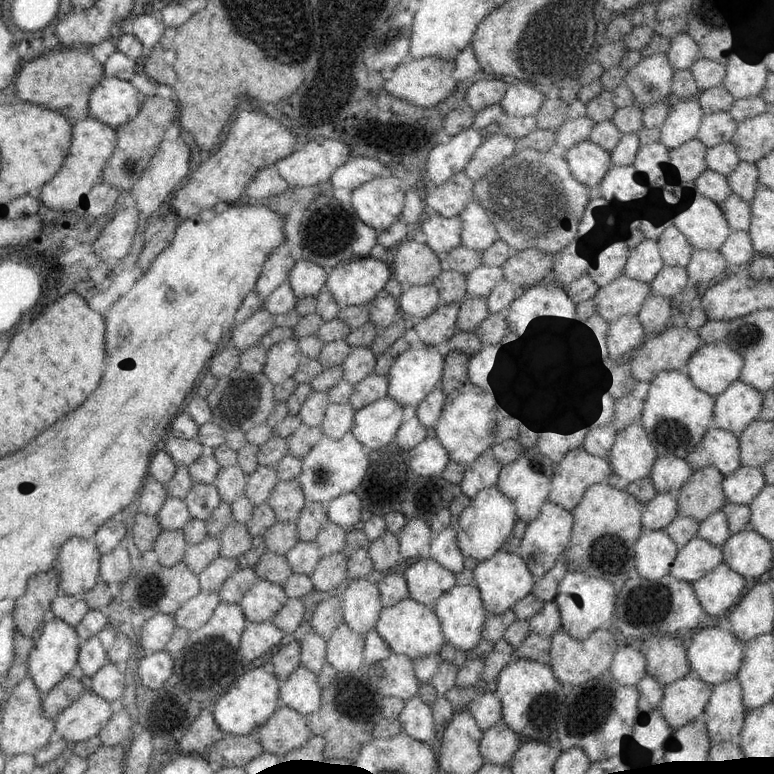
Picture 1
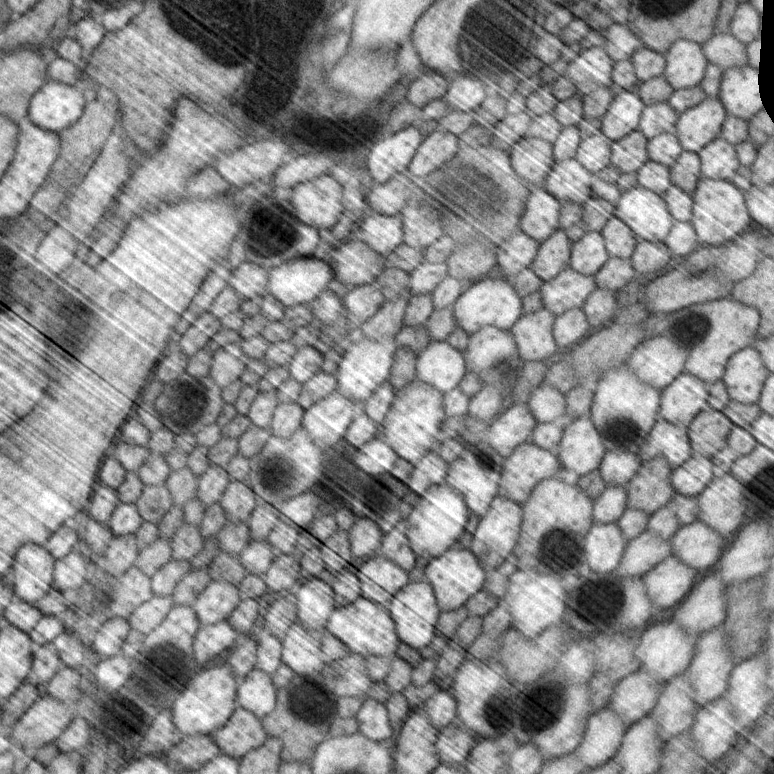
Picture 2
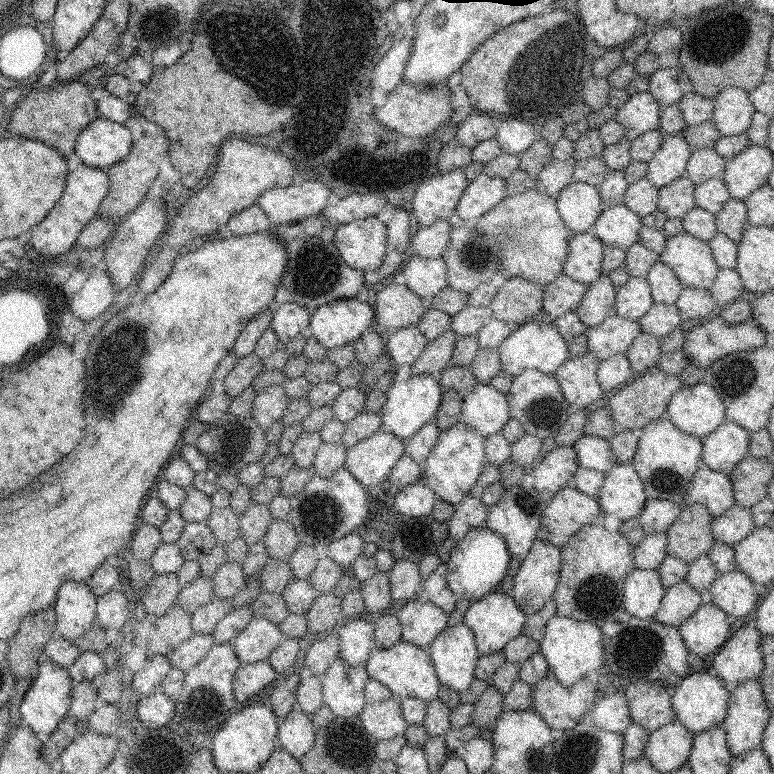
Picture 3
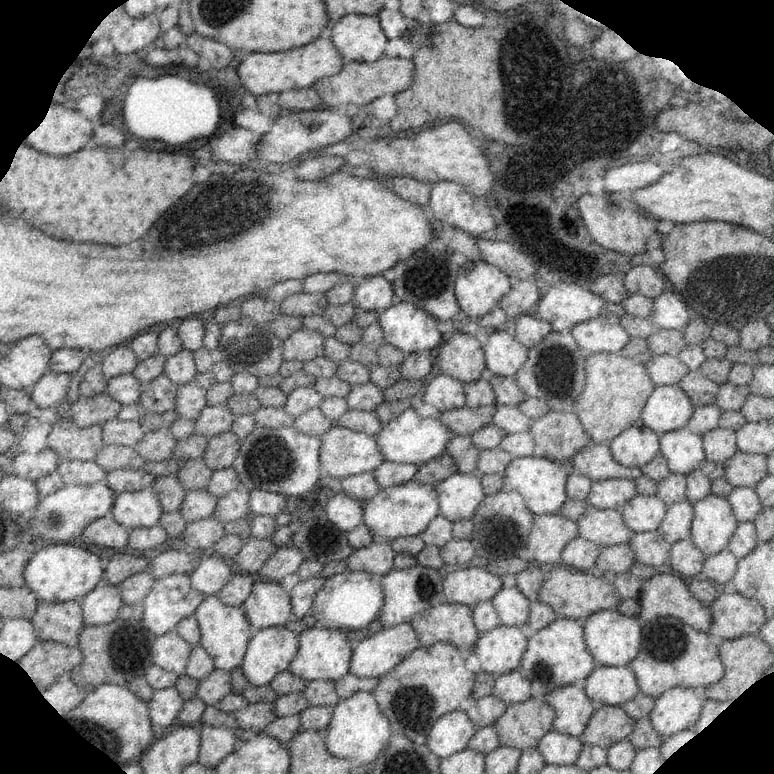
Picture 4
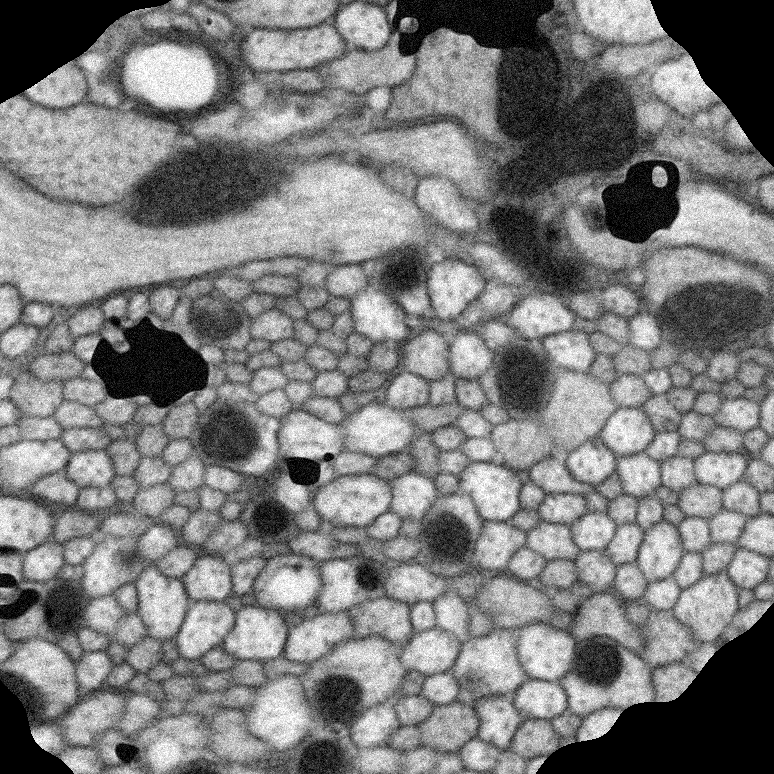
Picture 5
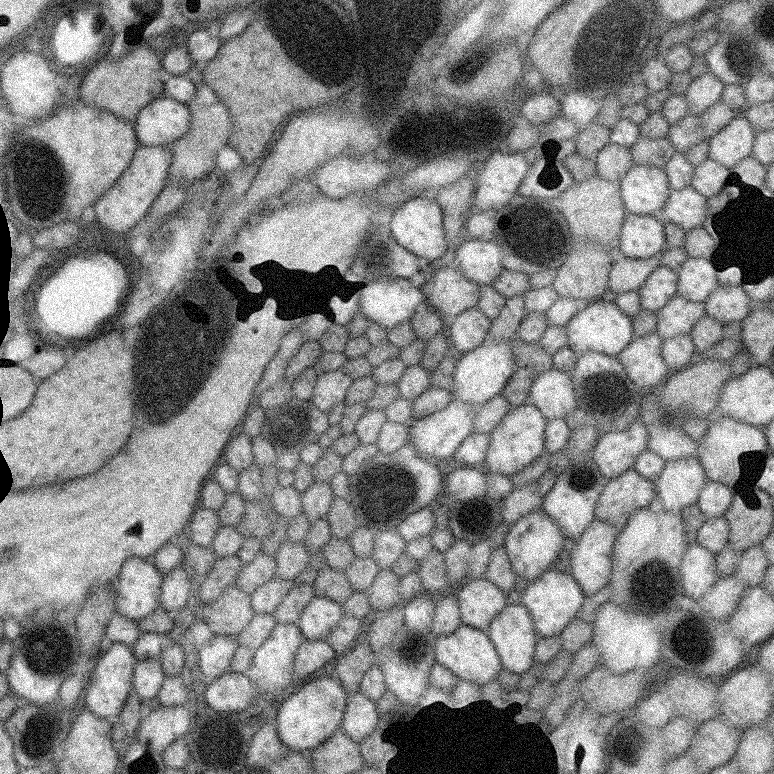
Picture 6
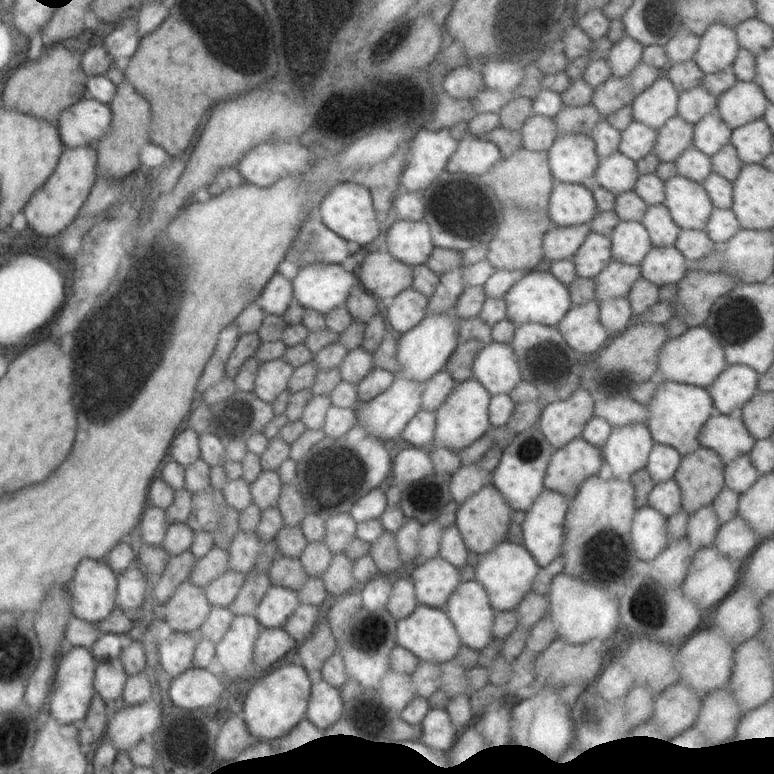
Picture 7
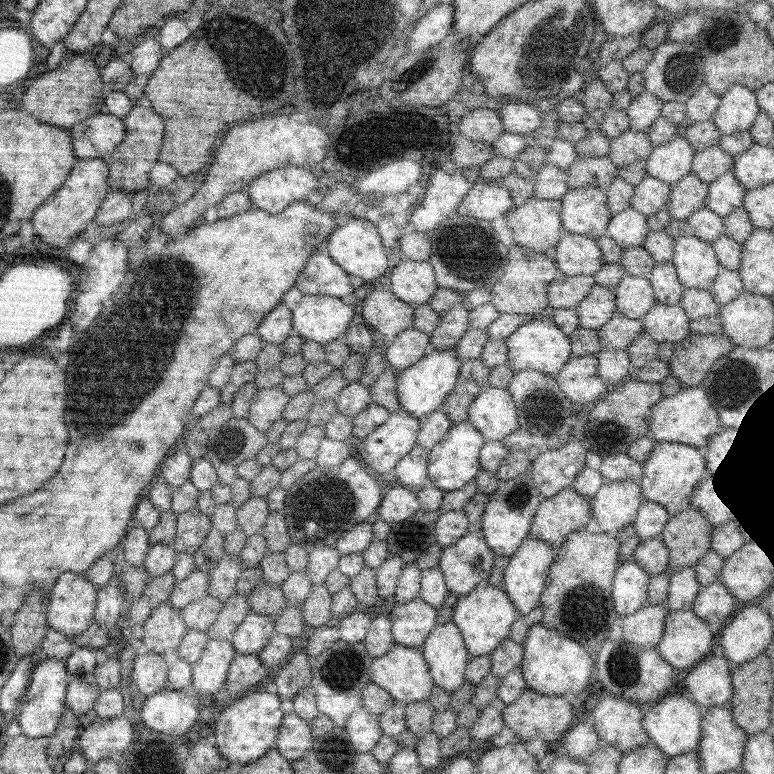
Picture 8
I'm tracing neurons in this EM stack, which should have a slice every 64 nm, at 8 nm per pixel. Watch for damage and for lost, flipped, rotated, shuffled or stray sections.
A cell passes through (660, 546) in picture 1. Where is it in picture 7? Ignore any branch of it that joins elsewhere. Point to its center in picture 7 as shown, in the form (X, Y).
(648, 531)

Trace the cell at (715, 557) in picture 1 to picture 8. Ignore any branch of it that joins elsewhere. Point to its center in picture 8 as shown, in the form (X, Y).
(643, 629)

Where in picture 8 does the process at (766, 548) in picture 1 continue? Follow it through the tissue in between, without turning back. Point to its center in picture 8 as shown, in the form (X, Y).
(714, 603)

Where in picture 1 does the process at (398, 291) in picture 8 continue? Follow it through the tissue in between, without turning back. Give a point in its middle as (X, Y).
(441, 234)

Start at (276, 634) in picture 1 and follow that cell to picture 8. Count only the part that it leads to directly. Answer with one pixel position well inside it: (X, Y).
(245, 671)

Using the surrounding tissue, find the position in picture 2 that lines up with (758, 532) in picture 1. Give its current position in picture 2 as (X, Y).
(709, 522)

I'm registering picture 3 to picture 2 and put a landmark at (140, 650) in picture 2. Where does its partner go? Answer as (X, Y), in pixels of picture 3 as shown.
(180, 689)

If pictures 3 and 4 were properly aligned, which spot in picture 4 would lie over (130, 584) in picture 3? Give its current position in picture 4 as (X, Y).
(80, 382)

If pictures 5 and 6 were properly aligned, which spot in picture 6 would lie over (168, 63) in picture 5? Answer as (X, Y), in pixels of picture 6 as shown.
(64, 295)

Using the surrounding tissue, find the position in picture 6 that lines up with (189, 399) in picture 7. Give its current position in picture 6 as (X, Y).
(246, 403)

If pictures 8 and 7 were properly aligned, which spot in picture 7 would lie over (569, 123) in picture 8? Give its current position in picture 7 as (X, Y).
(552, 73)

